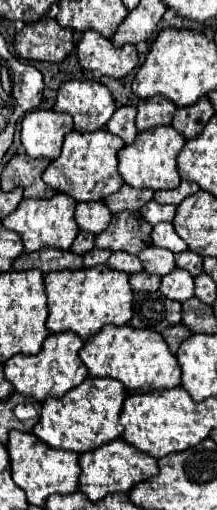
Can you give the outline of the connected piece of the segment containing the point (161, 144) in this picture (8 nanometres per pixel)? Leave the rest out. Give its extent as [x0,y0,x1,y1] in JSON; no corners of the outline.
[118,125,186,189]

